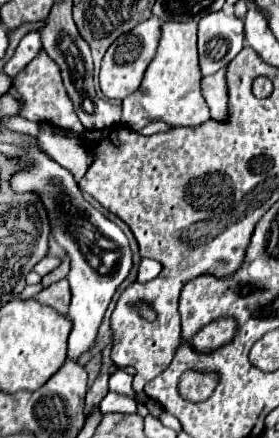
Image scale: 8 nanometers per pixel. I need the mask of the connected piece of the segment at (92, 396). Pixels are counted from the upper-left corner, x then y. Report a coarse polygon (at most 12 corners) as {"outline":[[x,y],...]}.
{"outline":[[99,374],[87,390],[85,412],[107,394],[109,374]]}

